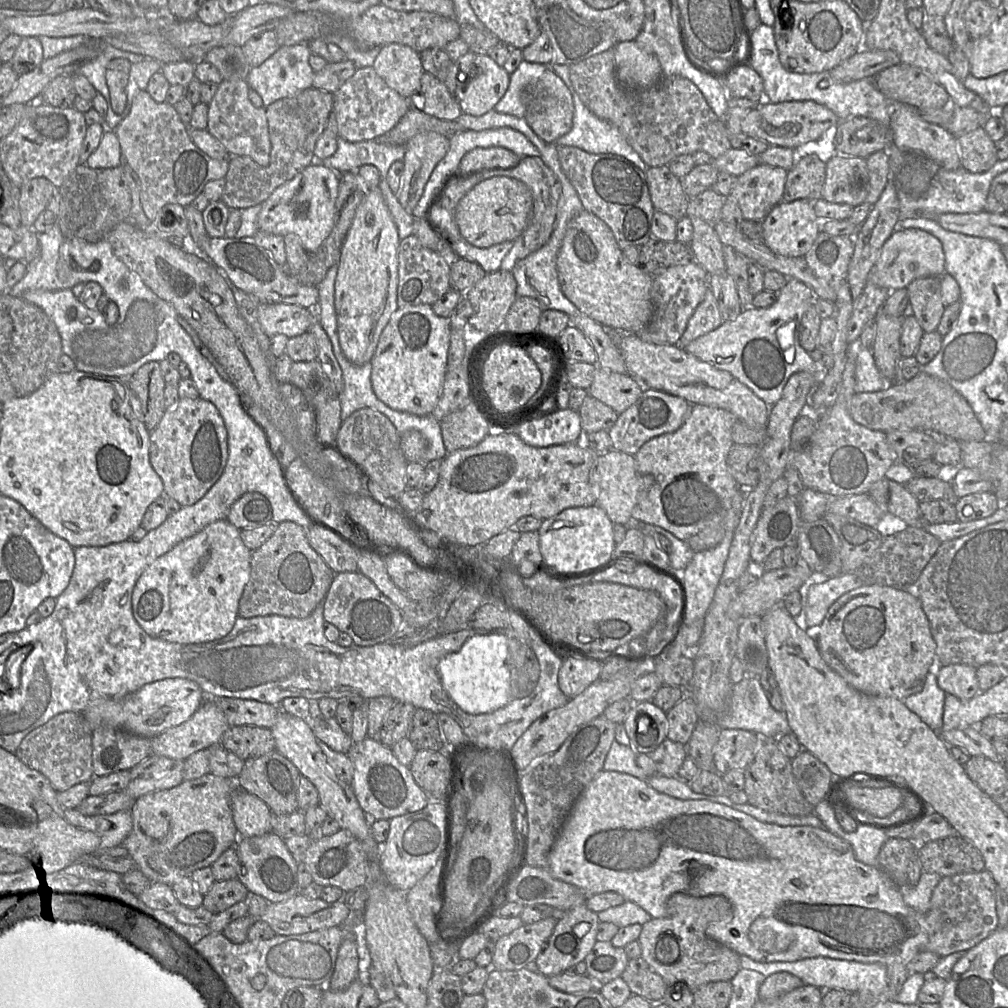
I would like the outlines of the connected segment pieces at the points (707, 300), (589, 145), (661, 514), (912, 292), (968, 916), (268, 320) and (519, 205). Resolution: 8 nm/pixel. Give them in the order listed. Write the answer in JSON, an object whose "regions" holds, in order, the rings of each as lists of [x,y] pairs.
{"regions":[[[[708,290],[703,301],[690,317],[678,346],[685,348],[691,341],[715,330],[723,323],[717,300]]],[[[551,62],[548,66],[560,79],[563,80],[564,84],[571,93],[574,102],[574,117],[572,130],[566,135],[560,137],[555,142],[555,145],[574,146],[590,154],[614,154],[623,156],[632,163],[634,163],[643,172],[646,172],[649,167],[642,160],[640,155],[628,144],[628,142],[622,136],[618,128],[612,125],[611,123],[595,116],[581,101],[570,79],[570,65],[562,65]]],[[[696,404],[692,406],[689,416],[679,429],[646,442],[634,456],[635,464],[640,474],[652,475],[654,483],[648,490],[640,491],[632,518],[658,526],[682,541],[718,524],[729,510],[735,494],[742,490],[727,466],[727,456],[734,445],[732,428],[737,421],[737,417],[727,410]]],[[[928,276],[913,280],[908,286],[909,303],[924,333],[938,328],[945,310],[942,300],[941,276]]],[[[987,870],[942,877],[933,890],[926,915],[927,950],[940,957],[968,951],[998,928],[997,885]]],[[[258,303],[257,318],[269,337],[283,334],[289,339],[308,332],[316,320],[314,309],[284,303]]],[[[492,177],[472,188],[458,203],[455,220],[463,238],[478,248],[489,248],[503,242],[515,241],[526,230],[533,213],[533,195],[522,181]]]]}

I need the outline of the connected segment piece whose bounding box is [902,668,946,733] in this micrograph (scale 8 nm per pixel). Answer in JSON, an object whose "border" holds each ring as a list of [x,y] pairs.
{"border":[[[935,668],[927,674],[923,689],[902,701],[932,730],[939,733],[943,727],[945,695],[946,693],[938,686]]]}

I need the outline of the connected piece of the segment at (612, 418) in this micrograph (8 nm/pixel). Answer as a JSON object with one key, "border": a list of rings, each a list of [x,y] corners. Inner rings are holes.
{"border":[[[587,396],[578,411],[584,433],[609,432],[615,425],[619,414],[597,399]]]}

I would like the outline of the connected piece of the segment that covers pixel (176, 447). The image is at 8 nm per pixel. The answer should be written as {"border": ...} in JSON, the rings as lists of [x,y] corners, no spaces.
{"border":[[[200,397],[195,399],[191,398],[179,399],[178,403],[173,408],[170,408],[168,410],[166,409],[156,428],[150,432],[149,440],[150,440],[149,459],[152,468],[162,480],[163,497],[170,497],[177,501],[181,506],[190,506],[199,501],[220,478],[227,463],[228,459],[227,430],[223,418],[221,417],[218,409],[213,403],[204,400]]]}

